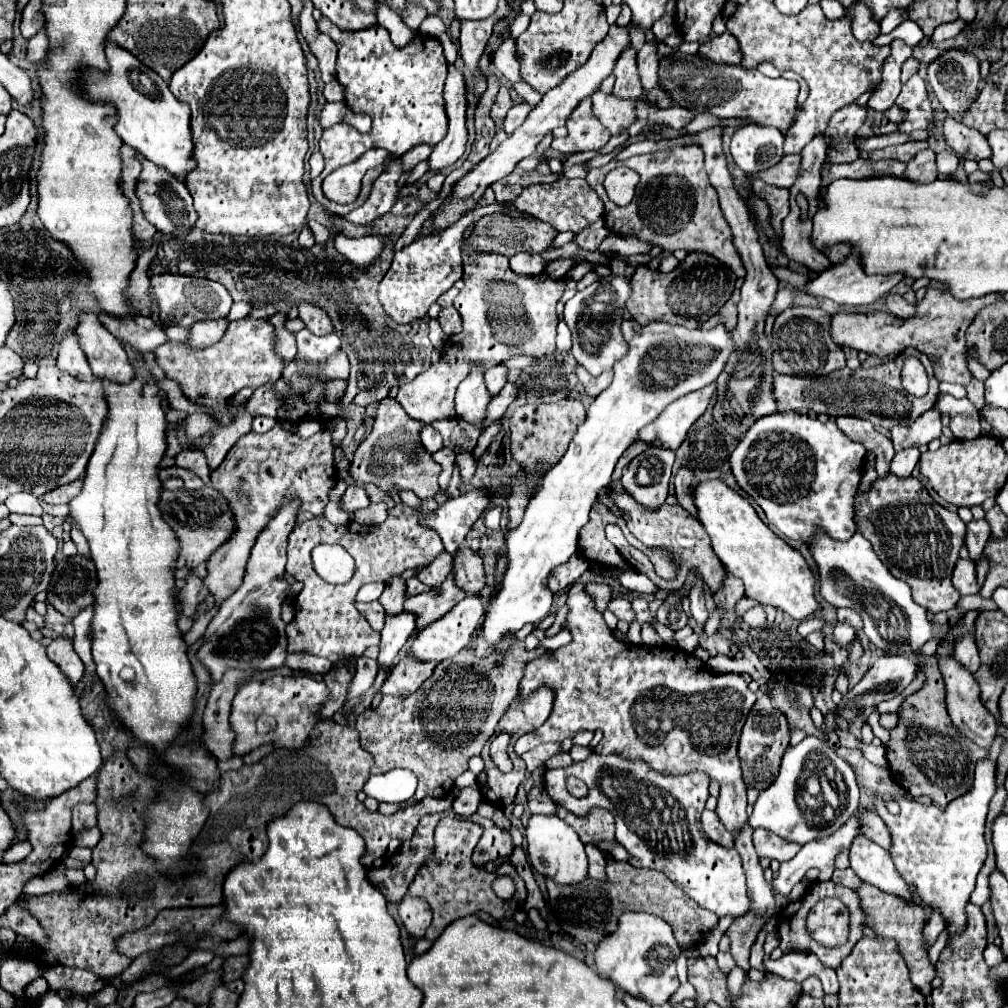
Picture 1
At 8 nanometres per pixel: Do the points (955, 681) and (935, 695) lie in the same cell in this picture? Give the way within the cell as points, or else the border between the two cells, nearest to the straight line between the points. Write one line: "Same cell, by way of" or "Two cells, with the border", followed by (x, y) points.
Two cells, with the border (937, 660), (946, 685), (947, 709), (952, 722), (966, 738), (972, 740), (974, 744), (977, 744), (985, 751), (988, 751)

